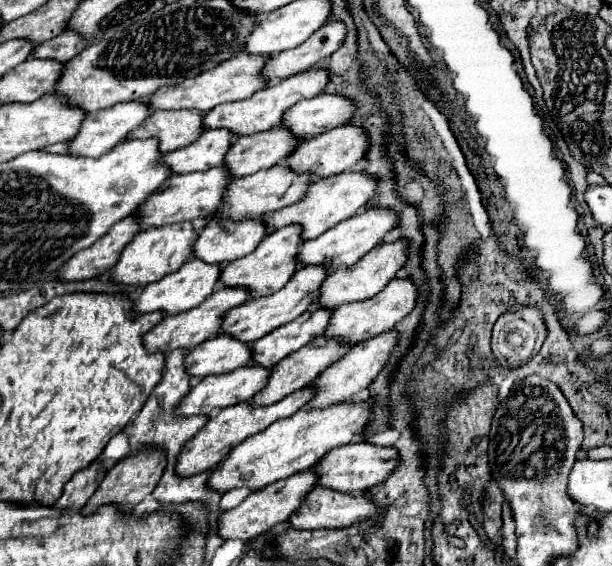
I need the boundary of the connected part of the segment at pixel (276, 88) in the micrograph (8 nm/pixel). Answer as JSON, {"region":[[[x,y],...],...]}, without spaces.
{"region":[[[310,69],[310,71],[298,73],[294,77],[282,79],[276,85],[266,85],[264,89],[256,91],[248,99],[234,101],[234,103],[222,103],[220,107],[214,107],[212,111],[208,111],[204,115],[204,119],[202,119],[204,129],[228,129],[228,131],[232,131],[238,137],[260,133],[260,131],[268,131],[272,127],[280,125],[282,113],[286,109],[290,109],[292,105],[296,105],[302,99],[312,99],[312,97],[320,95],[320,91],[324,89],[326,83],[328,83],[328,73],[326,71],[322,71],[322,69]]]}

